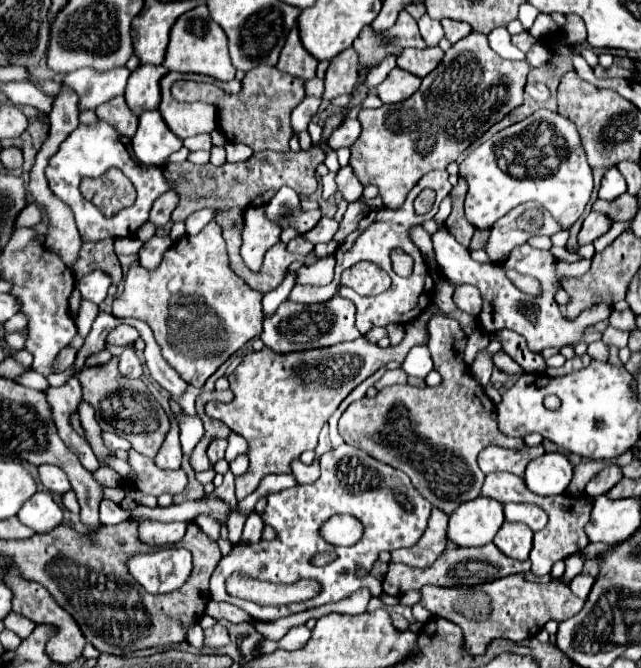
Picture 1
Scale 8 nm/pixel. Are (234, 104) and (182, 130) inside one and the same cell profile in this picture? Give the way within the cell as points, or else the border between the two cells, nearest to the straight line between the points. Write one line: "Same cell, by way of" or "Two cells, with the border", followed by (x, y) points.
Two cells, with the border (196, 79), (177, 81), (171, 87), (171, 93), (175, 99), (182, 102), (202, 101), (202, 103), (213, 104), (216, 107), (217, 128)

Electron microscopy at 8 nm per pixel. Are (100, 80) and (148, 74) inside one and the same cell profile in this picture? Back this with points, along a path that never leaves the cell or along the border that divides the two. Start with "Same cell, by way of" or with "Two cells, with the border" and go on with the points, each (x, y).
Two cells, with the border (124, 95), (128, 78), (130, 77), (130, 74), (132, 72)

